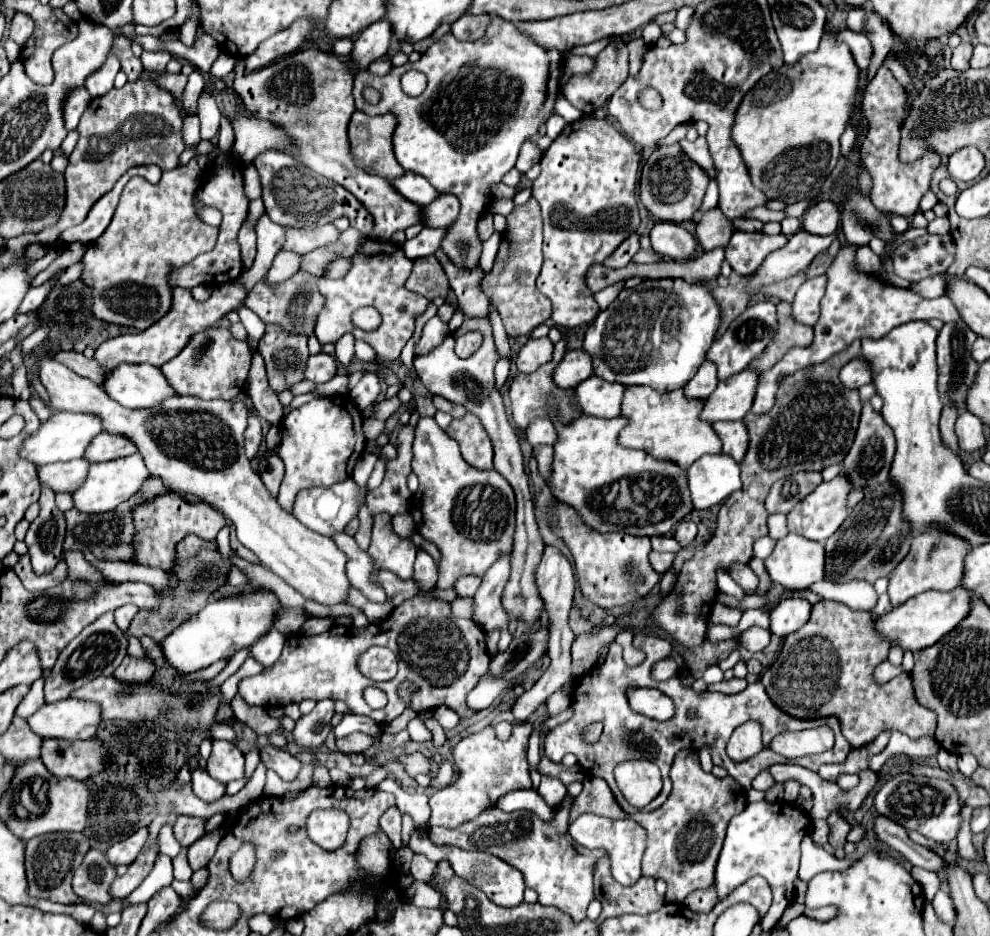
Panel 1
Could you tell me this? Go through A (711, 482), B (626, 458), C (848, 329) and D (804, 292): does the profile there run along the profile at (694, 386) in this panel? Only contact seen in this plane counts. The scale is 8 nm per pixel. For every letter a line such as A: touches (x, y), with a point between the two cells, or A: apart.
A: apart
B: apart
C: apart
D: apart

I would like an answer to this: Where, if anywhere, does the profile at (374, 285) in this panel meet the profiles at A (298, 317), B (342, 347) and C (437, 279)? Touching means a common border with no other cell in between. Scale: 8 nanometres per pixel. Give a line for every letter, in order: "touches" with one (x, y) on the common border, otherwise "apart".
A: touches (321, 306)
B: touches (347, 332)
C: touches (410, 289)

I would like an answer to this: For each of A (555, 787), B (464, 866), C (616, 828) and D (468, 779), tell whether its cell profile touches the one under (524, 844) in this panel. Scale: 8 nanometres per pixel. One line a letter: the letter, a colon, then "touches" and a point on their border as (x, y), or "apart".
A: touches (561, 802)
B: touches (479, 851)
C: touches (581, 844)
D: touches (462, 823)

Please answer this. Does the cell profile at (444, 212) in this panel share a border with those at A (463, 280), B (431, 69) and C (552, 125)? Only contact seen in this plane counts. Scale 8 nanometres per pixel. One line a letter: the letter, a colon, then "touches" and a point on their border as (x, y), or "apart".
A: apart
B: touches (459, 205)
C: apart

